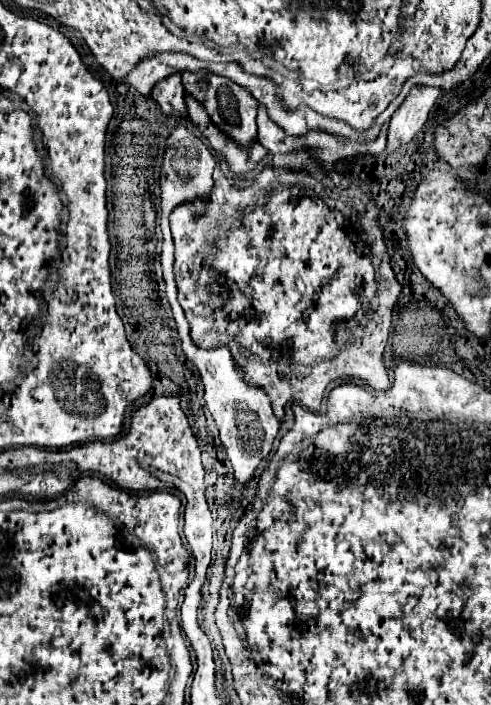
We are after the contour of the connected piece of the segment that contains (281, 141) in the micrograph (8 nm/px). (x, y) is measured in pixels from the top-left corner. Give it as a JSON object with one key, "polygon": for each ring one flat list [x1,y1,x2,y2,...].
{"polygon":[[259,107,257,125,259,125,257,141,271,153,289,153,289,151,301,151,301,149,311,151,311,147,303,147,303,143,307,143,307,137,287,137,283,129,275,127,275,123,267,117,263,107]]}

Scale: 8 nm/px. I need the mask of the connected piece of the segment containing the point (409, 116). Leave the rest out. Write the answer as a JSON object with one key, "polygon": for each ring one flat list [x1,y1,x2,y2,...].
{"polygon":[[413,87,407,101,391,117,387,129,387,153,395,153,423,129,429,111,439,95,441,91,435,87]]}

